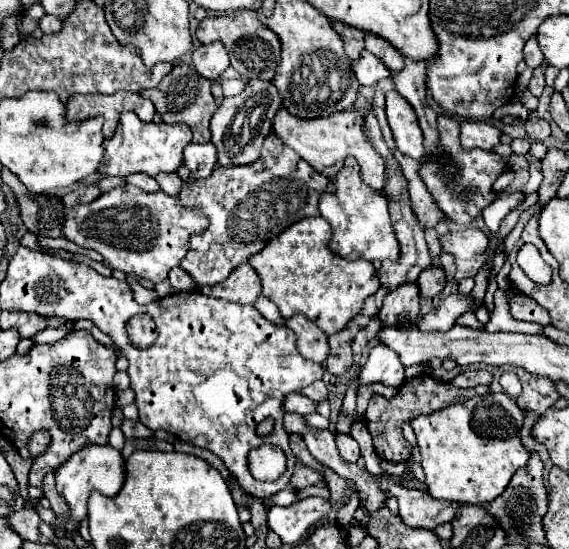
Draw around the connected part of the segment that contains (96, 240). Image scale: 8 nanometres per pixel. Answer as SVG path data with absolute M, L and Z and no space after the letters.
M124 185L100 195L92 203L72 207L66 213L62 235L80 247L98 251L112 269L160 283L186 257L188 237L204 231L206 225L204 215L182 207L178 197L168 197L162 191L146 193Z

